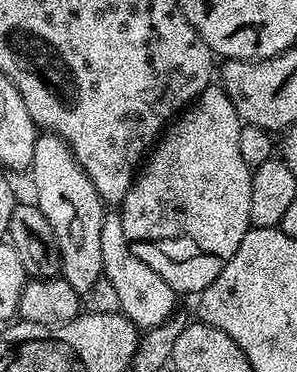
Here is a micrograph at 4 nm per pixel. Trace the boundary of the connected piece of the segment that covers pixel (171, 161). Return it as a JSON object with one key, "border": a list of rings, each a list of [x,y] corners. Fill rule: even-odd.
{"border":[[[209,84],[197,100],[164,130],[159,144],[144,162],[139,176],[119,206],[123,235],[127,235],[131,251],[157,272],[178,295],[202,293],[219,275],[219,271],[223,271],[231,255],[239,251],[239,243],[243,243],[243,235],[247,235],[251,227],[253,174],[251,166],[243,163],[243,154],[239,151],[242,128],[241,117],[235,111],[227,91],[220,84]]]}

